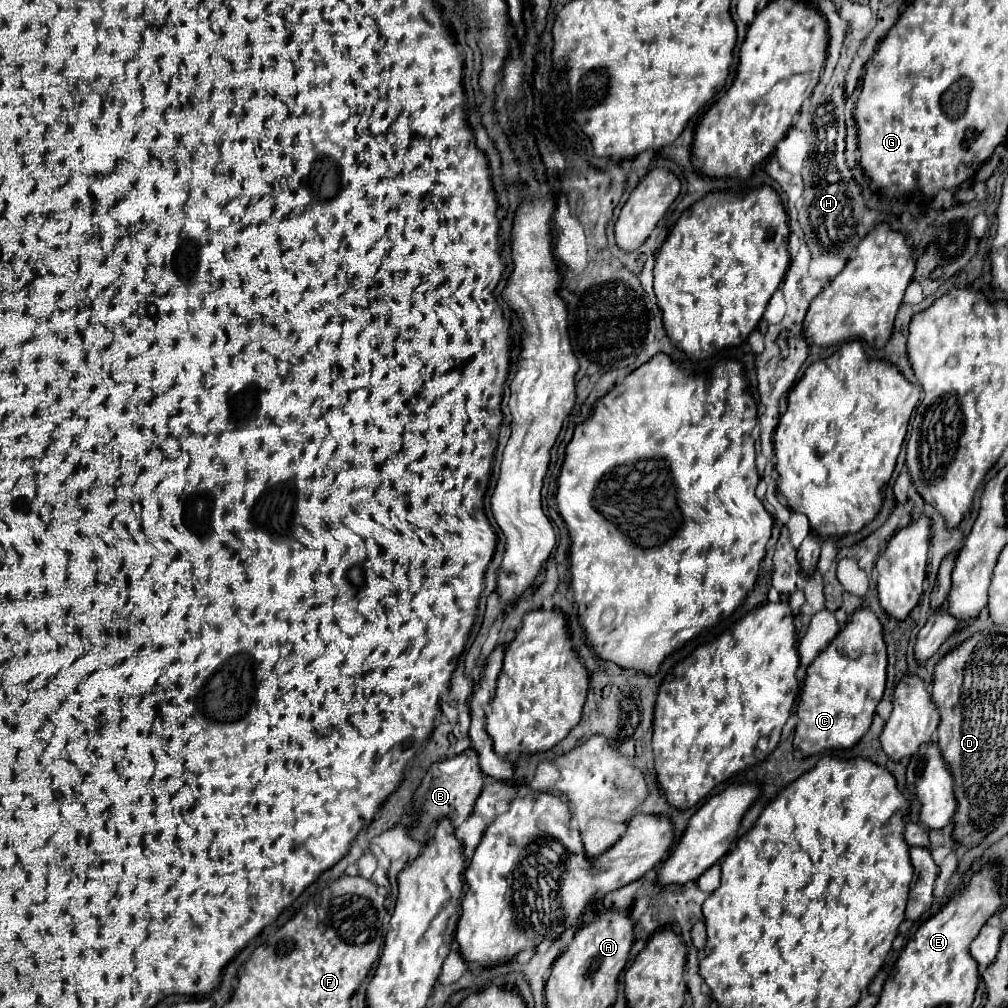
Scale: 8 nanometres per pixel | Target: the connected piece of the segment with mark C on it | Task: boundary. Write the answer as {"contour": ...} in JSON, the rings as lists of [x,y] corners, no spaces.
{"contour":[[[861,608],[807,668],[805,686],[797,706],[799,722],[793,738],[795,758],[807,758],[833,748],[855,746],[869,730],[875,708],[883,698],[887,680],[885,668],[887,650],[881,624],[873,610]]]}

